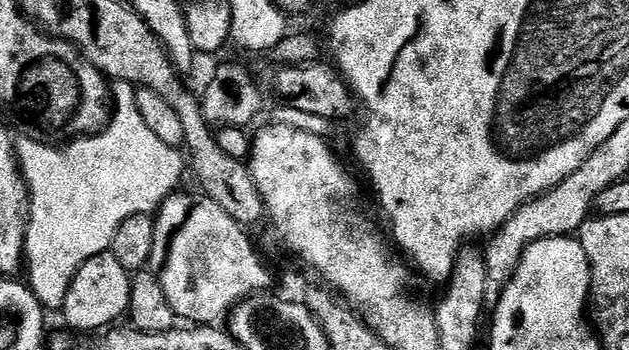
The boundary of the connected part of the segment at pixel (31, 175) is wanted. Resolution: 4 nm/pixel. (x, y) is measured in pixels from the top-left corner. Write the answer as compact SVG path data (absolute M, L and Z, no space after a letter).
M114 82L112 102L116 109L105 128L65 144L47 144L34 138L18 138L16 153L22 168L22 179L30 192L30 223L26 226L27 239L33 240L28 254L28 285L47 311L61 311L68 296L69 286L82 265L116 236L116 228L137 214L153 215L162 203L179 189L184 158L173 146L164 144L136 108L136 90L128 82Z

